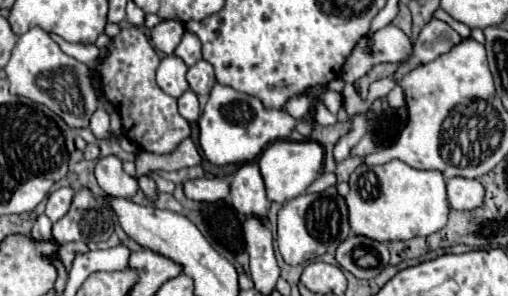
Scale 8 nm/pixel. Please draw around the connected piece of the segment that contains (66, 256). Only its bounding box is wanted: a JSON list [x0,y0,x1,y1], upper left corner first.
[58,242,88,270]

